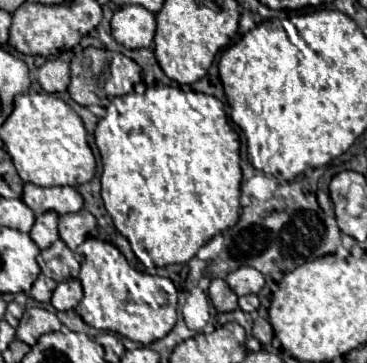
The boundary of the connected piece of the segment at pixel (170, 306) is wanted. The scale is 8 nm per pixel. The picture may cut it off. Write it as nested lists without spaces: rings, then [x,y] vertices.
[[[87,238],[78,250],[82,255],[78,278],[85,296],[75,310],[89,326],[117,332],[141,344],[151,344],[171,332],[177,322],[178,290],[169,278],[137,272],[117,246],[97,238]]]

